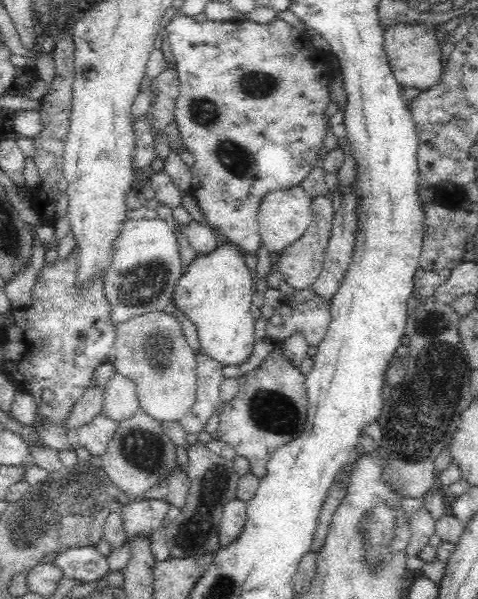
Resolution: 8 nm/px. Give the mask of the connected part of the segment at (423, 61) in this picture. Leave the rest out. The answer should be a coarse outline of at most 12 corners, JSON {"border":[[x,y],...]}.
{"border":[[426,25],[384,29],[400,87],[426,91],[444,75],[442,48]]}

